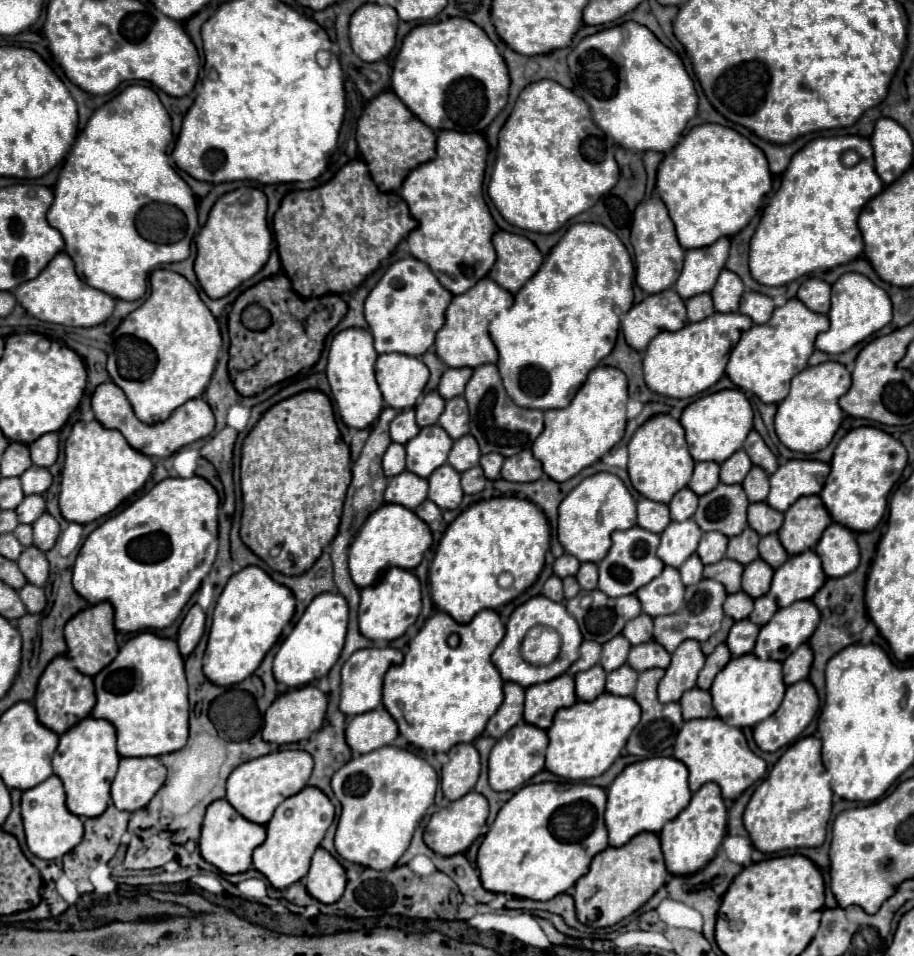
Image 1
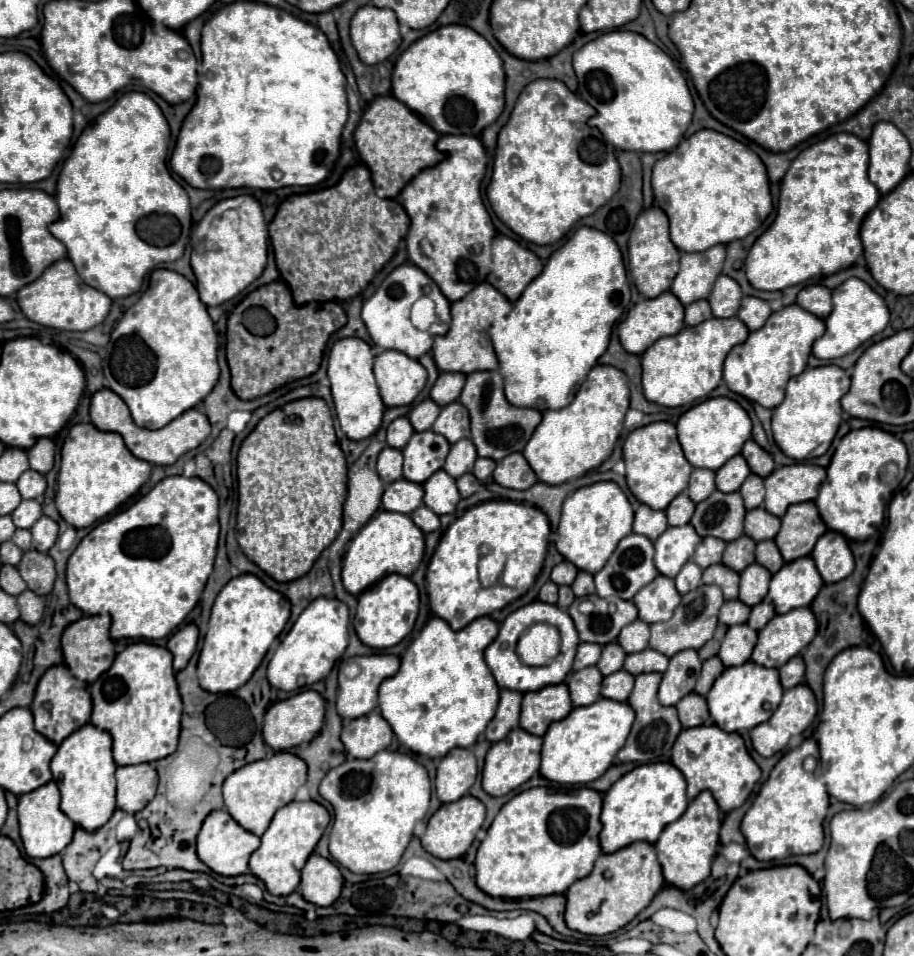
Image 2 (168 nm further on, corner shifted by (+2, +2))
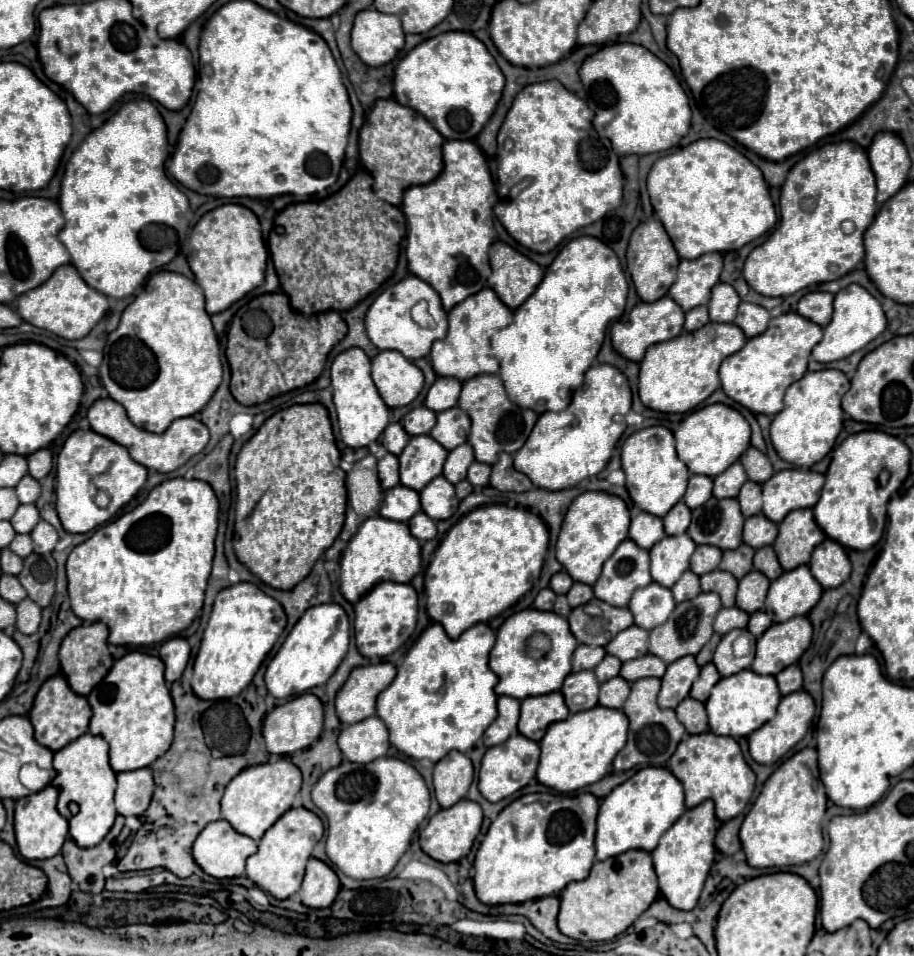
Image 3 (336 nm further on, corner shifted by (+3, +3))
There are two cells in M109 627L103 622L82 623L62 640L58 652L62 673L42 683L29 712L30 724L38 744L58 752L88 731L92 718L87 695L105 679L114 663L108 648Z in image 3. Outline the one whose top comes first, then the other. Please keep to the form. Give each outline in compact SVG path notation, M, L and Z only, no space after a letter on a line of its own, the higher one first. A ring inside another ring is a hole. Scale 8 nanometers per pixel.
M103 622L82 623L82 626L73 628L62 640L58 652L62 675L66 678L73 692L86 696L93 688L105 679L114 663L114 658L108 648L109 627Z
M60 673L42 683L28 717L33 726L35 740L55 753L88 731L92 710L86 696L73 692L64 675Z

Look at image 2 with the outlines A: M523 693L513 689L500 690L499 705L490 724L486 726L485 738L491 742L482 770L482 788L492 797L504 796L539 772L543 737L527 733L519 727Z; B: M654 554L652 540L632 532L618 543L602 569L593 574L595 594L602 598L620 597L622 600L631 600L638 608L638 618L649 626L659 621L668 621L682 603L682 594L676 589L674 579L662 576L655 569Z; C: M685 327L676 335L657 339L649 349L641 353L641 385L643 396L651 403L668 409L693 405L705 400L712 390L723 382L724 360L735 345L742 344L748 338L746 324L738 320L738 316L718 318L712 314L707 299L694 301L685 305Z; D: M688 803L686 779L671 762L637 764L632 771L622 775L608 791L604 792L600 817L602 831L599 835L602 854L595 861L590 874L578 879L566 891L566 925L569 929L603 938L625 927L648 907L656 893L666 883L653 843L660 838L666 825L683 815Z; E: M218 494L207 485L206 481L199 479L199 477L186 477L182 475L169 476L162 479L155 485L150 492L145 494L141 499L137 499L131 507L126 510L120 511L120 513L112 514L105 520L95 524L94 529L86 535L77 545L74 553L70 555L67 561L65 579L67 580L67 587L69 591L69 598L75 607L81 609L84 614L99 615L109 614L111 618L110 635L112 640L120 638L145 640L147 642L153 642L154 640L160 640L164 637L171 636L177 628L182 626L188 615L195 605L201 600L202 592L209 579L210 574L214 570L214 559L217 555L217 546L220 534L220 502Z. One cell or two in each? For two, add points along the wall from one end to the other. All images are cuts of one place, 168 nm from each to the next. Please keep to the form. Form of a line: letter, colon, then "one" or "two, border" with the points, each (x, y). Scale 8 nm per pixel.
A: two, border (518, 726), (512, 728), (500, 740), (491, 743)
B: two, border (659, 574), (644, 586), (630, 599)
C: two, border (712, 317), (698, 324), (685, 326)
D: two, border (652, 843), (647, 840), (635, 840), (618, 850), (602, 852)
E: one

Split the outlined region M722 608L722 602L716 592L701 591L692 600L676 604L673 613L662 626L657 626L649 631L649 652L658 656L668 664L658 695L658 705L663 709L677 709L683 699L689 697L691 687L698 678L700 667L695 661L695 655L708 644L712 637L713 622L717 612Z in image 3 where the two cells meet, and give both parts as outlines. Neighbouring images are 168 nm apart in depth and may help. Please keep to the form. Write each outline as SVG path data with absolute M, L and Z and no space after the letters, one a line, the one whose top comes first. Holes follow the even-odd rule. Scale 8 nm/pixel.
M701 591L692 600L676 604L673 613L670 614L665 624L649 631L648 654L658 656L668 665L680 660L682 656L690 655L695 657L711 639L714 633L713 622L720 608L722 608L722 602L716 592L705 593Z
M682 656L667 666L658 695L658 705L663 709L677 709L683 699L689 697L691 687L698 678L700 667L695 657Z

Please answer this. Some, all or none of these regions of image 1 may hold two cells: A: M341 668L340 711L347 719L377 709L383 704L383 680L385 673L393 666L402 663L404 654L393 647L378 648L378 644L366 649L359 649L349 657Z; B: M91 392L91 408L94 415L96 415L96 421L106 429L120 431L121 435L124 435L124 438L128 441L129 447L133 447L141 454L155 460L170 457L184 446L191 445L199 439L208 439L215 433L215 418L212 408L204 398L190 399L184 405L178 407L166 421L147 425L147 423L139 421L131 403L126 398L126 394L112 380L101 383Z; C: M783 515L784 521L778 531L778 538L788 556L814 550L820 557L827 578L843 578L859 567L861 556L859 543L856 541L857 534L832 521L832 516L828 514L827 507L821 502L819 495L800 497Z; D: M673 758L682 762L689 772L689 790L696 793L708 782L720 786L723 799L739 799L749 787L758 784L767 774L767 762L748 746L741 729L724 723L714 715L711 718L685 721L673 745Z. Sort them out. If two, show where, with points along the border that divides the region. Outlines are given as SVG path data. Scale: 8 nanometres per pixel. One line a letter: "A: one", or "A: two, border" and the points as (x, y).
A: one
B: one
C: two, border (833, 522), (823, 531), (814, 549)
D: one

